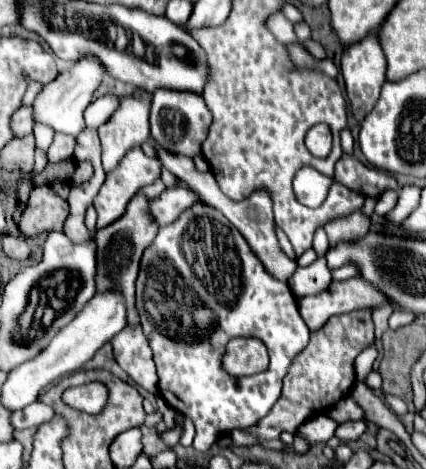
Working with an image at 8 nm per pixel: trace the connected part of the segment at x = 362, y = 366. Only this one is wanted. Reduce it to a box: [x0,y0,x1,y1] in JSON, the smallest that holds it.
[354,344,378,382]

